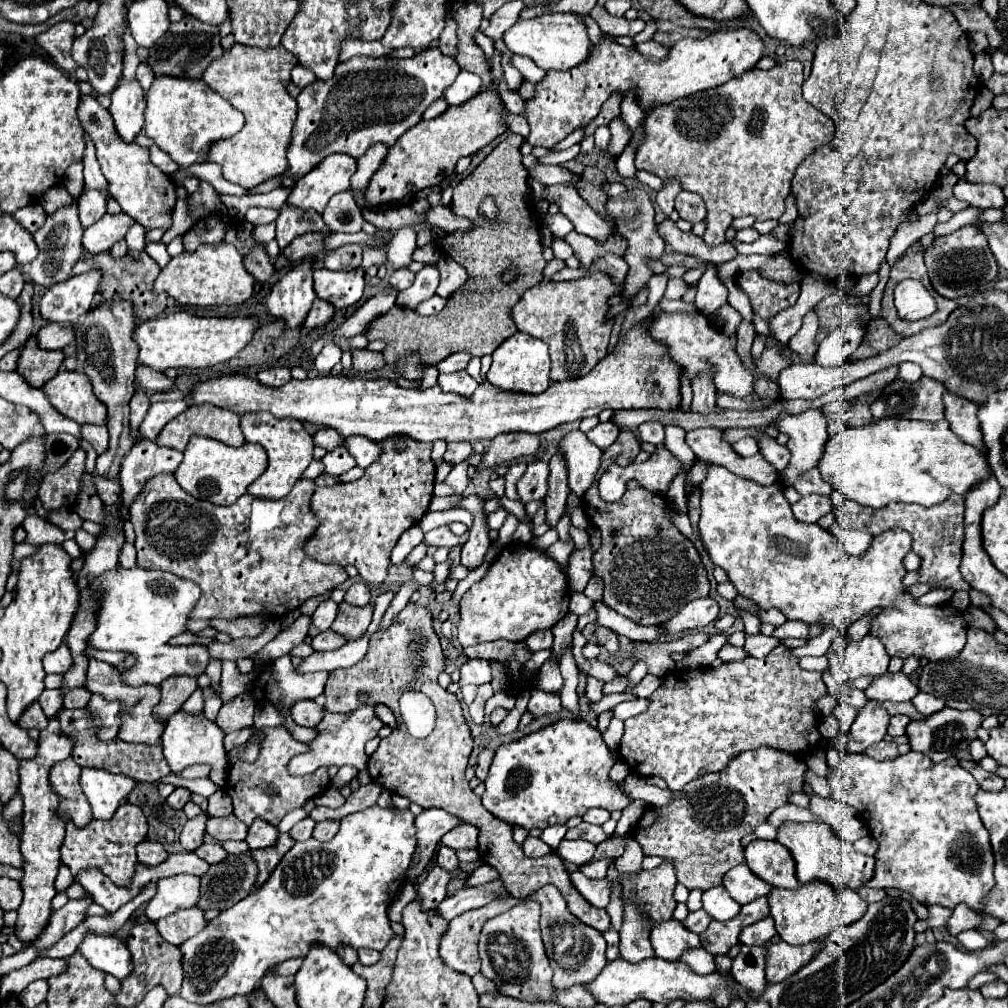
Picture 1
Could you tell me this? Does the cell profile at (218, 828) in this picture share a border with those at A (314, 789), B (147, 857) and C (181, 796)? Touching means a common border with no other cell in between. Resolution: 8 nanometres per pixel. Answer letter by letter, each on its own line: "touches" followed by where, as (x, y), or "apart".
A: touches (240, 819)
B: apart
C: apart

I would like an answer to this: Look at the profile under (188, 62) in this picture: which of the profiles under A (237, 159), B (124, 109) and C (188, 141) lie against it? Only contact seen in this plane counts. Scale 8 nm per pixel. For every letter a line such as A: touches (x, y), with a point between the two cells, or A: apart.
A: touches (211, 62)
B: apart
C: touches (177, 76)

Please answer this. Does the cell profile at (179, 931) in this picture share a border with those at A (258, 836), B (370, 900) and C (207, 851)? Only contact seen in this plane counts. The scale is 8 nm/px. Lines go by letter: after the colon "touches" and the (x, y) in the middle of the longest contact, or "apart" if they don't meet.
A: apart
B: touches (194, 935)
C: apart

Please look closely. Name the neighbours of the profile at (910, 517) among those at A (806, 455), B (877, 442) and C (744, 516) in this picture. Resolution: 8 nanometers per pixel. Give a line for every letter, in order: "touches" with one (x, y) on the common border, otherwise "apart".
A: apart
B: touches (902, 502)
C: touches (898, 528)

